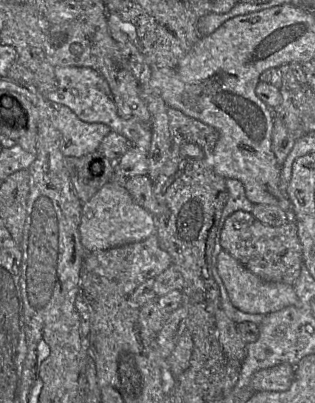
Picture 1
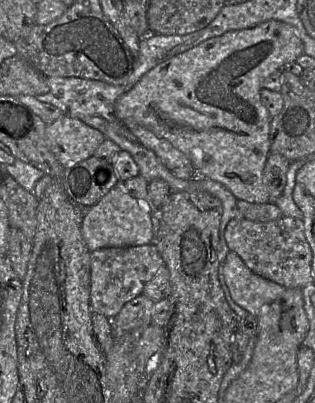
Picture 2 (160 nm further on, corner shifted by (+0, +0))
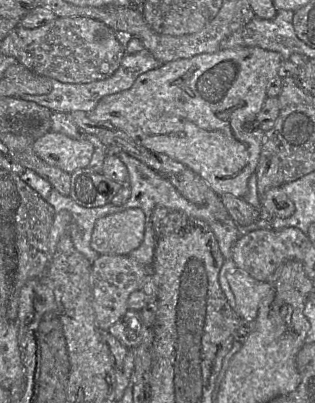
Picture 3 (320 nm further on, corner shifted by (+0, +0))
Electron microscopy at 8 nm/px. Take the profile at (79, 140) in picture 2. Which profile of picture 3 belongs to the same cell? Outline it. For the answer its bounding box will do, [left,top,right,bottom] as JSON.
[33,131,95,174]

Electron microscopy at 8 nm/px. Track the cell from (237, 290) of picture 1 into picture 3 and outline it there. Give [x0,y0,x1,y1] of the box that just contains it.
[227,267,271,321]

